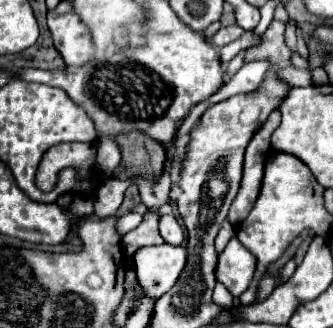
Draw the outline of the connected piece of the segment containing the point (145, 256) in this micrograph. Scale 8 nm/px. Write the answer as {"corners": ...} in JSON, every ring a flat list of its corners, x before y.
{"corners":[[144,246,134,254,134,270,140,284,152,298,160,298,168,292,186,264,184,246]]}

